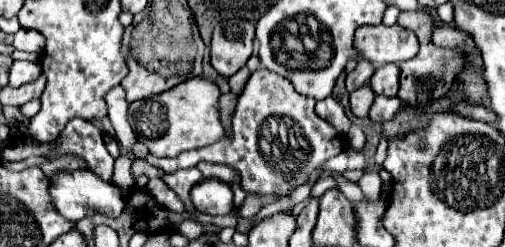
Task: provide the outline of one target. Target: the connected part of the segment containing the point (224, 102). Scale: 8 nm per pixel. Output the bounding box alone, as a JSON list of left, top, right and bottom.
[219,93,237,133]

